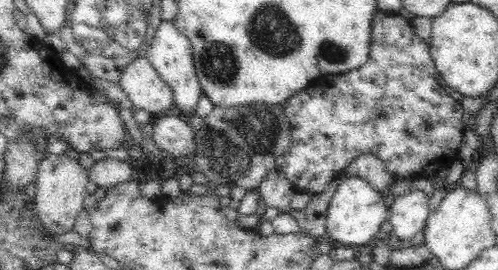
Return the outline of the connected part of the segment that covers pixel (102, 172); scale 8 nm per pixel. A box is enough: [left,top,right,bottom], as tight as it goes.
[89,159,132,188]

